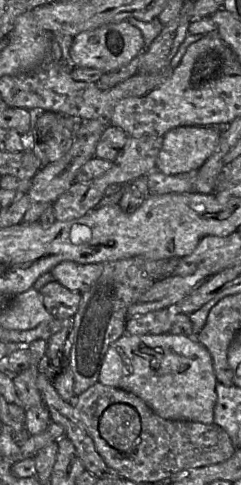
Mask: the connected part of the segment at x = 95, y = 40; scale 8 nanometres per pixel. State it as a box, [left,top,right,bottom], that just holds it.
[70,20,144,73]

